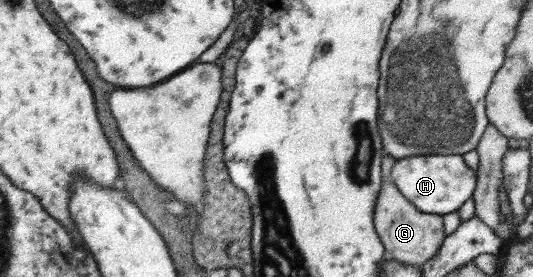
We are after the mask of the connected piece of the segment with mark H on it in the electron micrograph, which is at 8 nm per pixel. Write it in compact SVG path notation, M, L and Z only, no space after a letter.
M417 155L395 160L390 169L389 179L395 184L402 196L415 206L419 212L443 215L455 212L467 198L472 198L472 192L475 190L476 185L475 176L473 169L465 165L461 155Z

